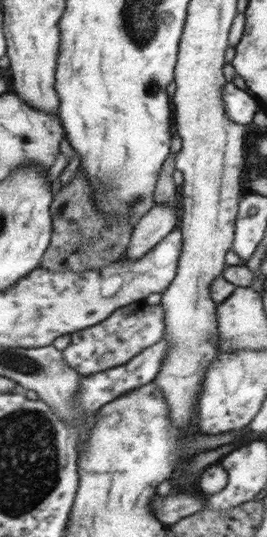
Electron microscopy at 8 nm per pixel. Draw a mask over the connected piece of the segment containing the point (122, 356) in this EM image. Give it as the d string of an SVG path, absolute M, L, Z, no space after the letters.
M145 300L118 308L105 320L71 334L71 342L62 353L68 366L81 376L90 376L128 364L143 350L153 347L164 336L163 306L149 305Z

